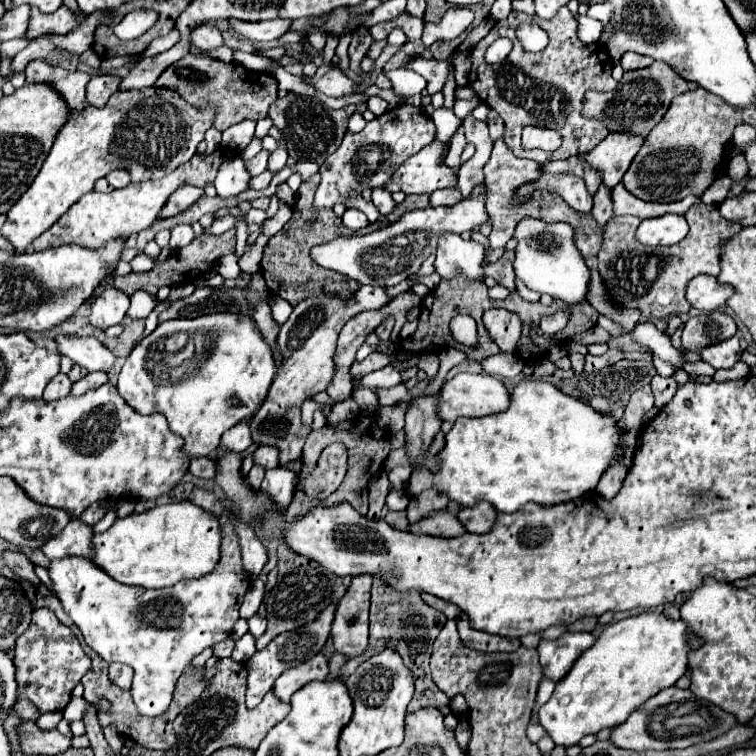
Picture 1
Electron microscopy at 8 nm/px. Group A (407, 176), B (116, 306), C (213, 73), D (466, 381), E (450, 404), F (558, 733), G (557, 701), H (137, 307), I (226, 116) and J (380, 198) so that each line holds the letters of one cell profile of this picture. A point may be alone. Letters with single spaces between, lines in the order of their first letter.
A
B
C I
D E
F G
H
J

